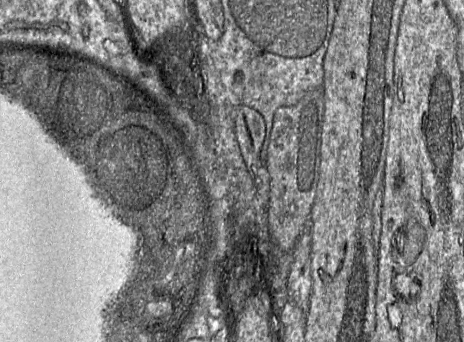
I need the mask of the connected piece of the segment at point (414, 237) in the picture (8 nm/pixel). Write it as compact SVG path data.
M416 220L406 222L395 232L392 247L399 274L408 274L412 269L423 249L425 238L425 230Z

